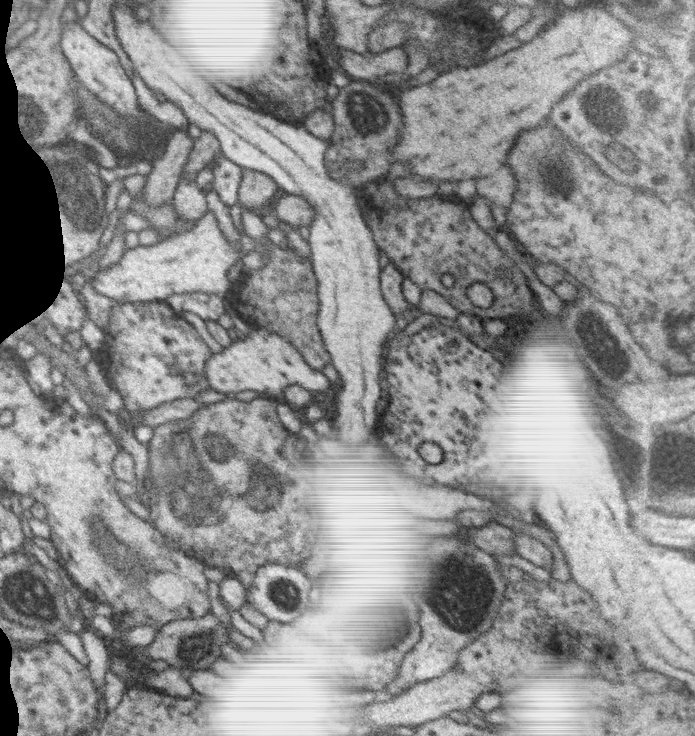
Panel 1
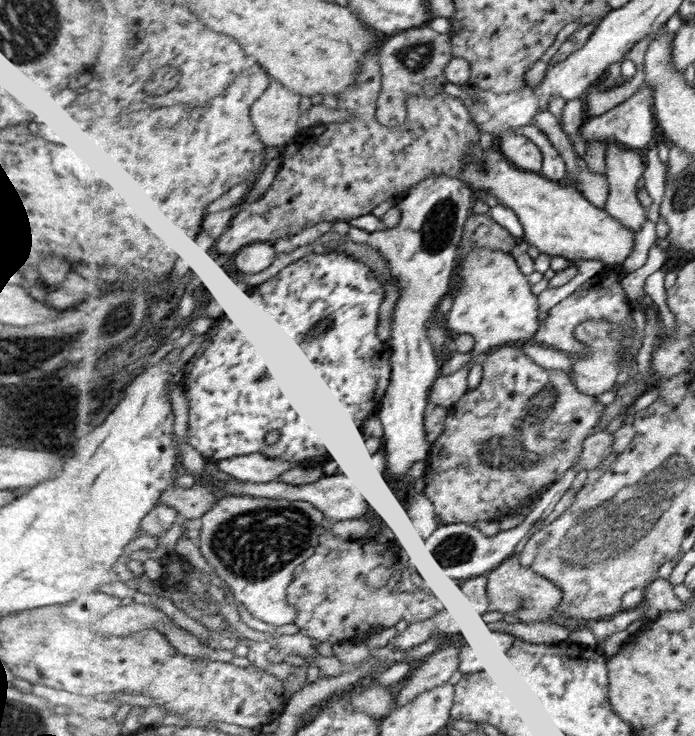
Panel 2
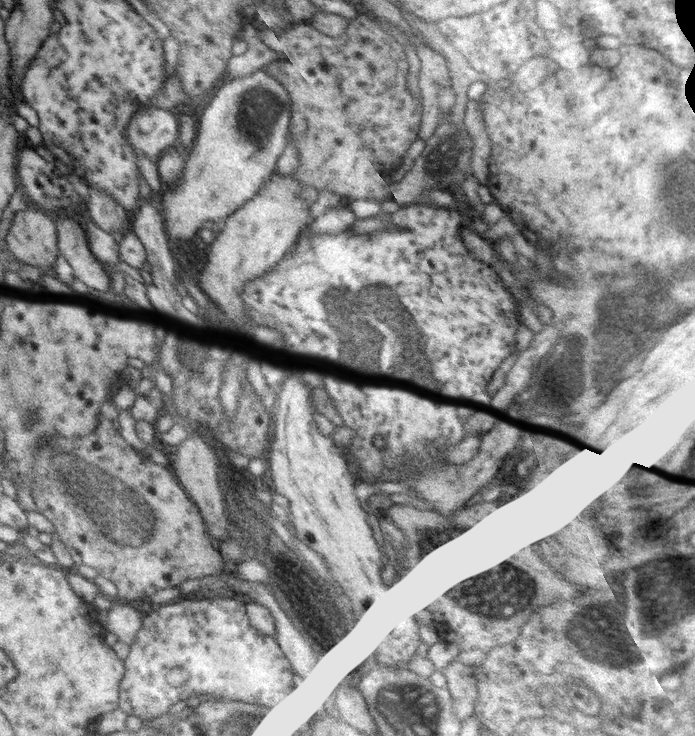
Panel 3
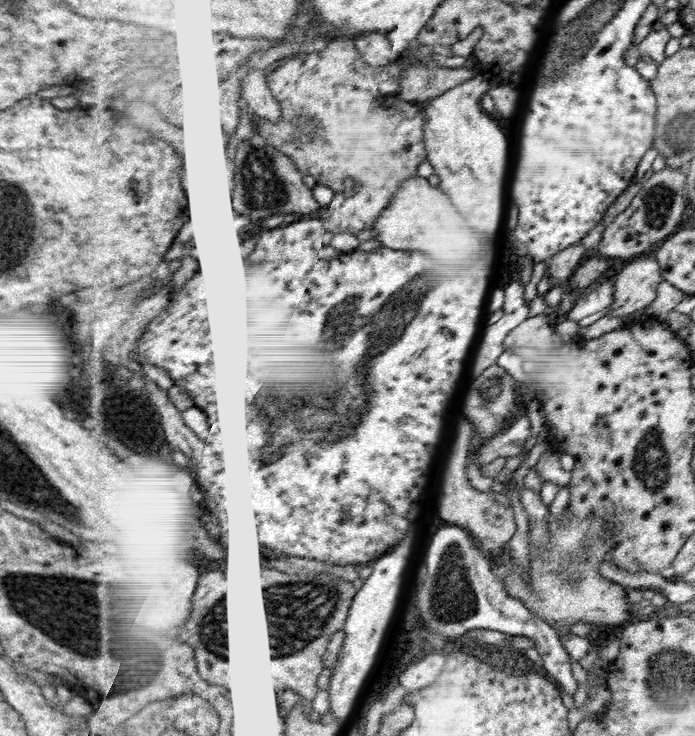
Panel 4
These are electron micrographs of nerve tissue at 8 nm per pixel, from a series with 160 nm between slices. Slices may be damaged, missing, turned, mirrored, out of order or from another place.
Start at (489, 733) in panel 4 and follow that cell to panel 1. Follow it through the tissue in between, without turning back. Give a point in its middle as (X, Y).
(146, 725)

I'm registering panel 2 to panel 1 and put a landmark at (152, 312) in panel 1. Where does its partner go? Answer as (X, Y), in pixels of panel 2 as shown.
(616, 275)

